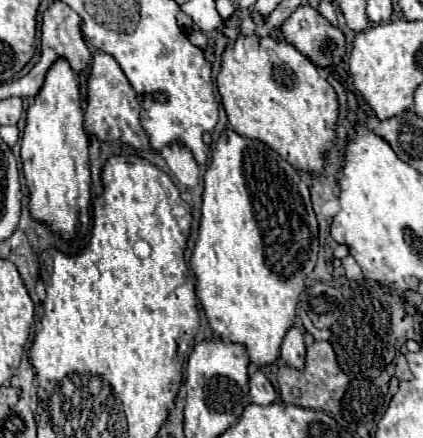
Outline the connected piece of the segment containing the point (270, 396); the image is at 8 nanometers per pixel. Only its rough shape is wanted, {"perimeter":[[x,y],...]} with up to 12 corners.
{"perimeter":[[259,369],[249,377],[249,393],[257,405],[277,399],[275,387]]}

